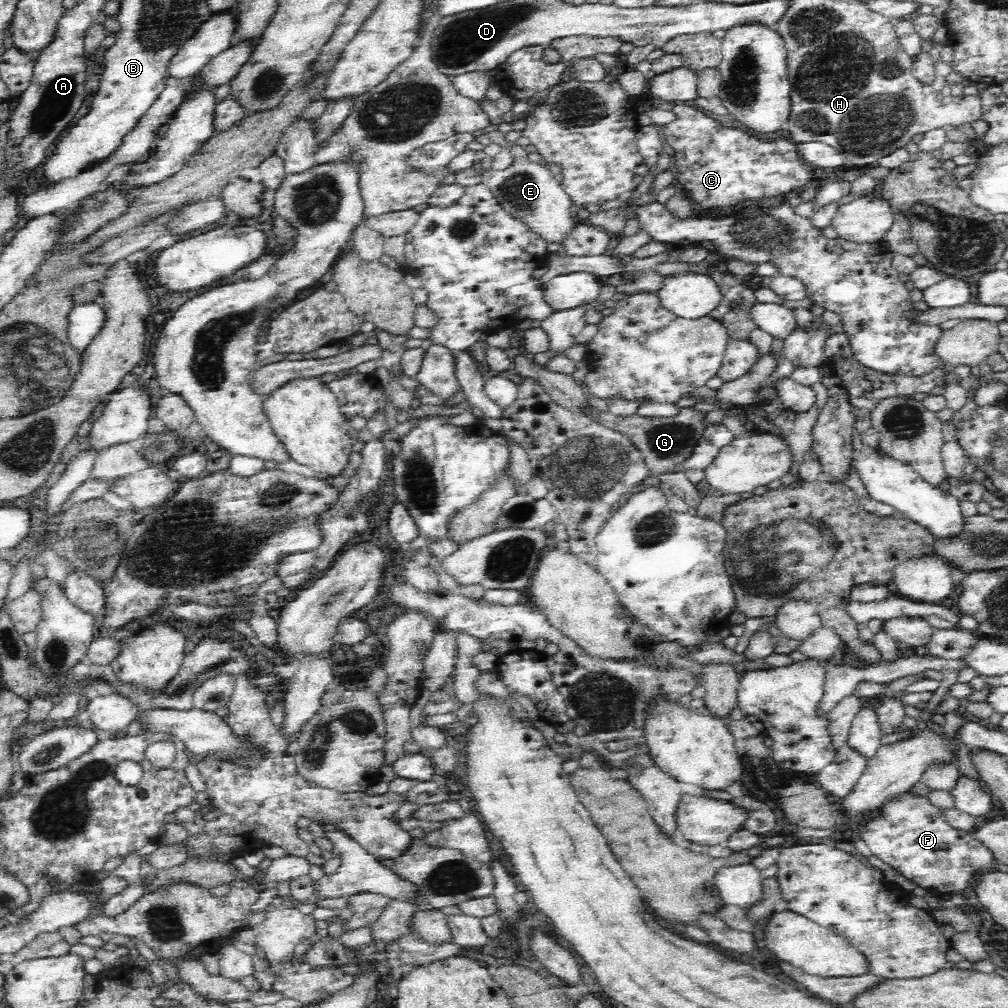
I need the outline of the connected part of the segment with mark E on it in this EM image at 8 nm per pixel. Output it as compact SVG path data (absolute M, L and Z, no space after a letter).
M512 144L510 147L513 161L511 166L503 170L484 170L479 163L475 163L474 168L482 176L484 183L498 203L510 211L512 216L525 222L527 226L533 228L534 232L542 236L547 242L562 244L564 236L577 225L577 219L570 214L570 207L573 205L568 193L564 190L554 173L546 168L542 163L530 161L524 147Z

